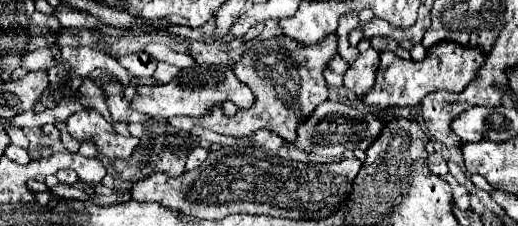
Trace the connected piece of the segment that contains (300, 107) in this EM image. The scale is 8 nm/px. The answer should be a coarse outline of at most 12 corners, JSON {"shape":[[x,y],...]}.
{"shape":[[339,36],[247,42],[235,76],[255,106],[227,118],[173,116],[225,136],[259,128],[285,142],[329,92]]}

